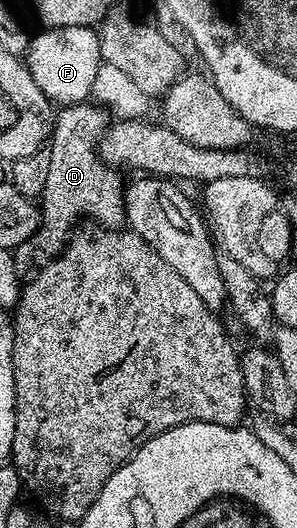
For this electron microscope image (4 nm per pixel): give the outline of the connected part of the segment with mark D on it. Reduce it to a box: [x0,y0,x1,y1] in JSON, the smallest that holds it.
[38,100,126,247]

